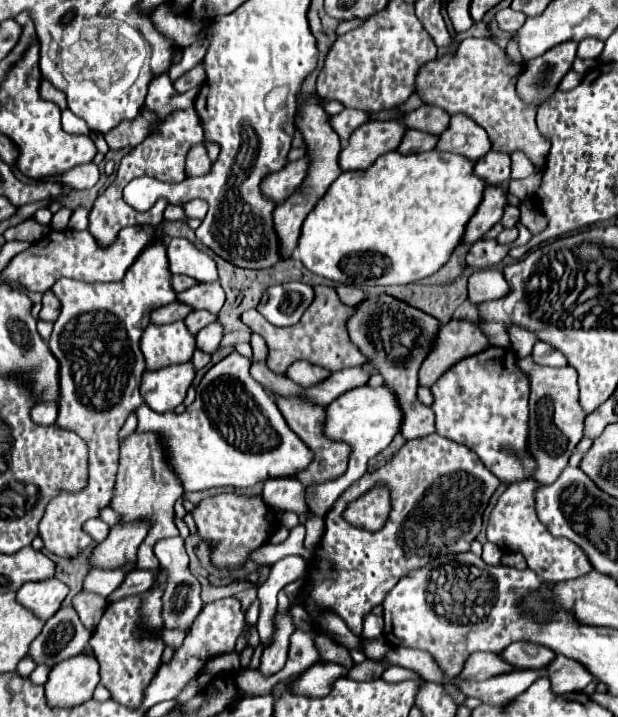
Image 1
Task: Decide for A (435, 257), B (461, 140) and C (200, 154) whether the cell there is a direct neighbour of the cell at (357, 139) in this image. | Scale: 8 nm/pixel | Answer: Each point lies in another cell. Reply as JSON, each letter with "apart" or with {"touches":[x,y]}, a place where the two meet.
{"A":{"touches":[371,164]},"B":"apart","C":"apart"}

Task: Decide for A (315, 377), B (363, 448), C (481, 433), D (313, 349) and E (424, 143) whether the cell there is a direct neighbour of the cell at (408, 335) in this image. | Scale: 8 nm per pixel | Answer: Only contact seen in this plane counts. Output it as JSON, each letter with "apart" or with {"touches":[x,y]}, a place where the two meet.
{"A":"apart","B":{"touches":[397,403]},"C":{"touches":[435,417]},"D":{"touches":[352,340]},"E":"apart"}

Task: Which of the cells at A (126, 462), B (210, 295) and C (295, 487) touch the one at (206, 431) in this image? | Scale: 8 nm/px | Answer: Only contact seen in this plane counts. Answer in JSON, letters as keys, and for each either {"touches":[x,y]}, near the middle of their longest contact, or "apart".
{"A":{"touches":[167,455]},"B":"apart","C":{"touches":[279,477]}}

